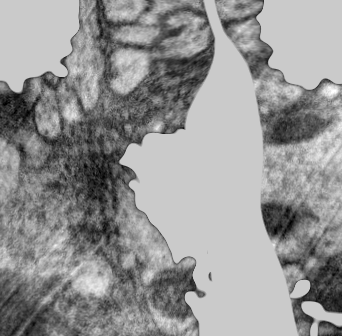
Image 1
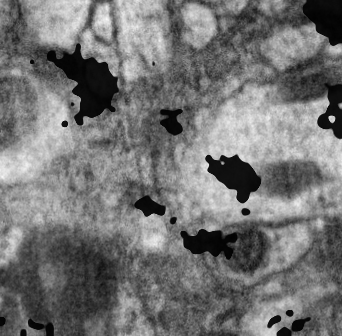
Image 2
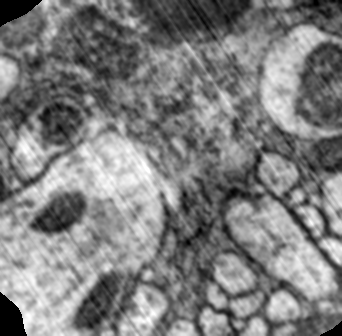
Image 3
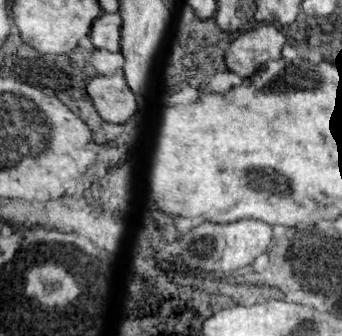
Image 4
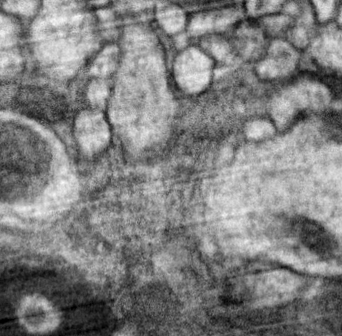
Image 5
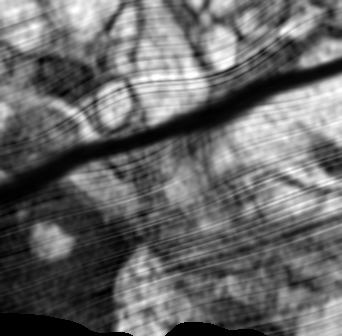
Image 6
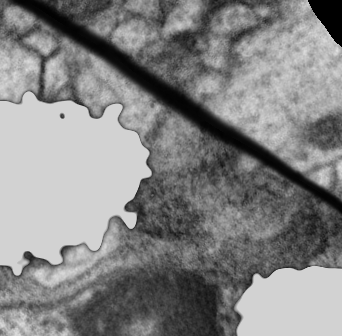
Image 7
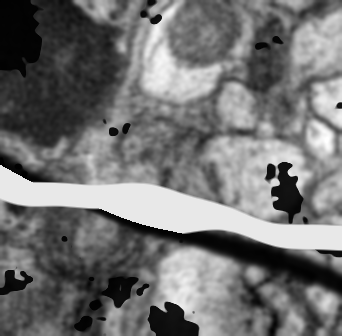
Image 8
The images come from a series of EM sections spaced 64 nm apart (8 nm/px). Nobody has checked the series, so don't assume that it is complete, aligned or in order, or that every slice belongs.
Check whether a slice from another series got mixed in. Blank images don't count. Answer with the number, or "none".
none

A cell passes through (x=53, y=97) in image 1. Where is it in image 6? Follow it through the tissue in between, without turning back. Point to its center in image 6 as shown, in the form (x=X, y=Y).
(x=114, y=105)

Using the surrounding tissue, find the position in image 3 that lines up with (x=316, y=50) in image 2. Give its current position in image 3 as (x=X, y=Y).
(x=124, y=322)

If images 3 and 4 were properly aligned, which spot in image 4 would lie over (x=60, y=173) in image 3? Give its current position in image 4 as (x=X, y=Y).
(x=231, y=211)

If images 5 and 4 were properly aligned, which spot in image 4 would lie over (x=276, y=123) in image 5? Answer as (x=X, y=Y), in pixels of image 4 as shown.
(x=241, y=75)

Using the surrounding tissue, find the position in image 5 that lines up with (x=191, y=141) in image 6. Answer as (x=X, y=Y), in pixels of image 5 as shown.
(x=184, y=223)

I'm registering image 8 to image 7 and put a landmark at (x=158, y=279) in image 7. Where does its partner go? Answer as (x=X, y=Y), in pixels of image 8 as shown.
(x=93, y=100)

